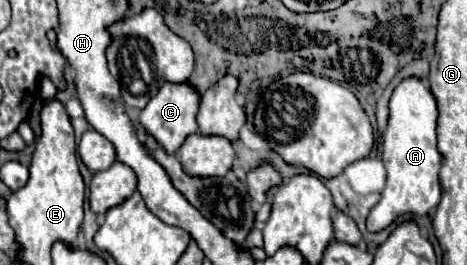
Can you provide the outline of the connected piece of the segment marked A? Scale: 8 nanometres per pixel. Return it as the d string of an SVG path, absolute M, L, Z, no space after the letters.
M405 79L391 97L389 123L383 133L383 163L387 169L387 185L381 193L379 203L367 217L367 229L371 233L389 227L401 215L429 215L431 209L441 201L439 167L441 153L437 151L437 103L429 85L421 79Z

